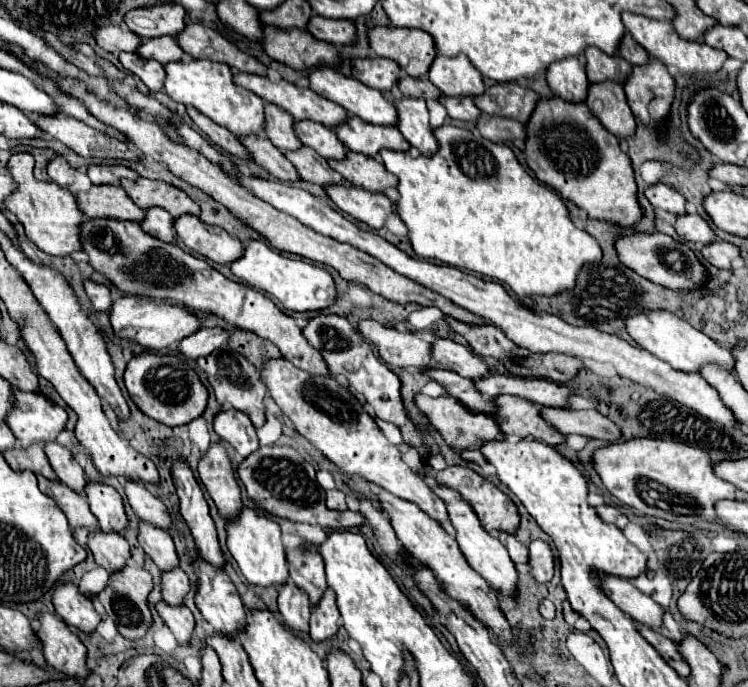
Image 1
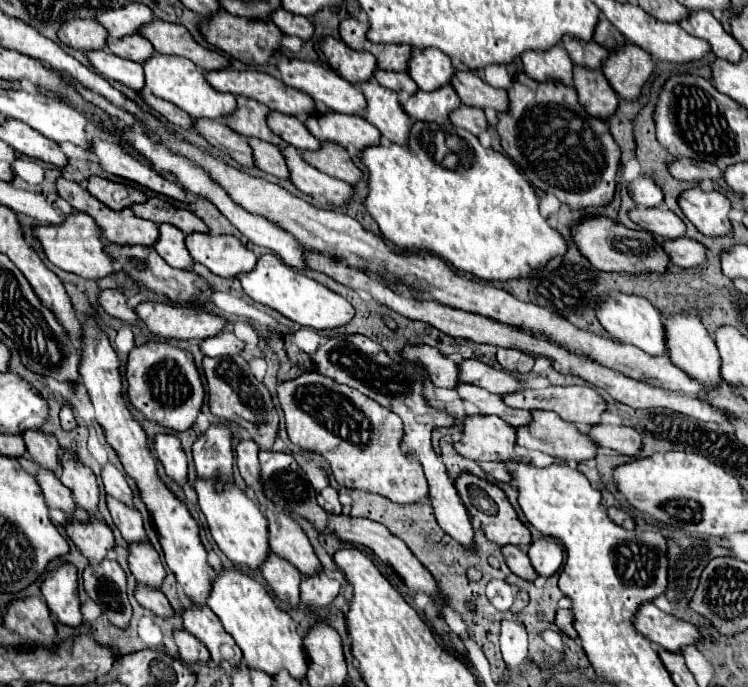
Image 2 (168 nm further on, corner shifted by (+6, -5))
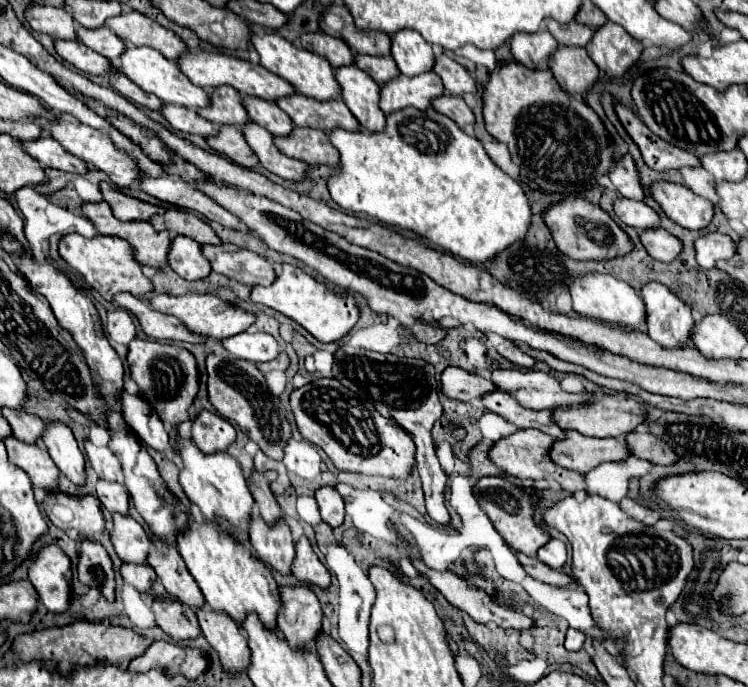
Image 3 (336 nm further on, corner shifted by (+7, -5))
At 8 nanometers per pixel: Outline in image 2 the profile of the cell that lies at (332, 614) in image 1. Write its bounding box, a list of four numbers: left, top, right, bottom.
[301,575,339,609]

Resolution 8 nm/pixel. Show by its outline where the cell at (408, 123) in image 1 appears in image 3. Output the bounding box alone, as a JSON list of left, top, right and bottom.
[334,65,384,131]

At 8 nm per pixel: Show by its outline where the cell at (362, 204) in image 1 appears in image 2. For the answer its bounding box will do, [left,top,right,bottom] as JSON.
[283,145,355,207]

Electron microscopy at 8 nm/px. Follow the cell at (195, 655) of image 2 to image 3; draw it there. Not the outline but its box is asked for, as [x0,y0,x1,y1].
[156,601,200,641]

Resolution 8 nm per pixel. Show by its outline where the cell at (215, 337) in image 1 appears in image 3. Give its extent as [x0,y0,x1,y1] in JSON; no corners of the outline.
[222,333,280,363]

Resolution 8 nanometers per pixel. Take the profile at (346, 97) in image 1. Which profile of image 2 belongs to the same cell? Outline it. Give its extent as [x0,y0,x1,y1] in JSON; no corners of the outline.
[277,55,367,115]

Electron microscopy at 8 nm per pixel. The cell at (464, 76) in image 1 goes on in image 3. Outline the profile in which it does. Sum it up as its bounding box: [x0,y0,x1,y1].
[390,29,434,75]

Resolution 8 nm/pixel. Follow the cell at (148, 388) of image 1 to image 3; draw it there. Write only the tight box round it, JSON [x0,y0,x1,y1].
[128,339,198,425]

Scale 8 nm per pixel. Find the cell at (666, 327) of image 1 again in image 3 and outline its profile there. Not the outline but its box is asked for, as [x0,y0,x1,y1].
[568,273,646,331]

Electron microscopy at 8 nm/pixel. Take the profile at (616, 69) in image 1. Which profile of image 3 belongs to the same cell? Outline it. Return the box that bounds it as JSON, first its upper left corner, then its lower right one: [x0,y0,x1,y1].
[544,19,594,47]

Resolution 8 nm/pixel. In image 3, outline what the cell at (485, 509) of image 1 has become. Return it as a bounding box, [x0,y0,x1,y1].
[474,477,550,557]

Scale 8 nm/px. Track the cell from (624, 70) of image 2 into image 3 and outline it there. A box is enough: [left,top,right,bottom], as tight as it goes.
[586,21,642,77]

